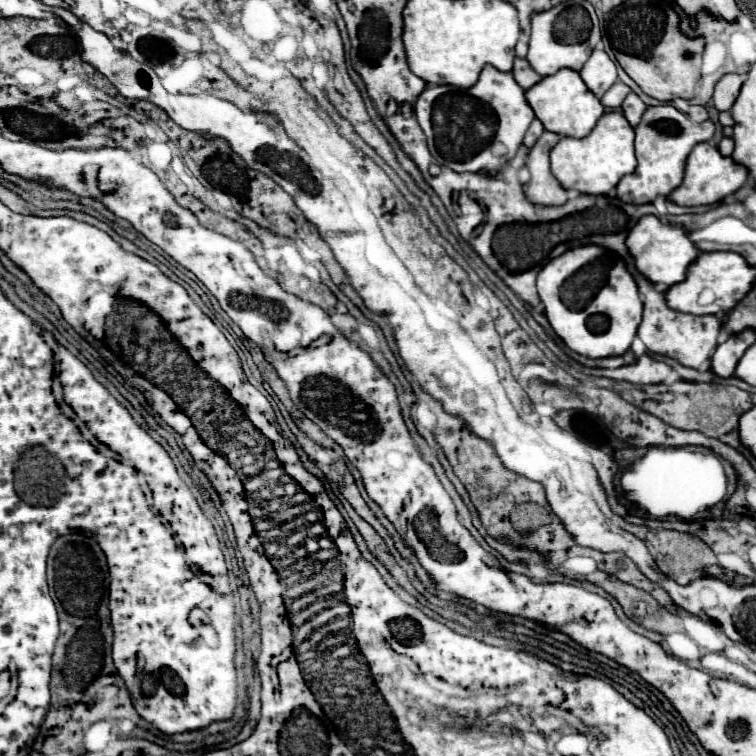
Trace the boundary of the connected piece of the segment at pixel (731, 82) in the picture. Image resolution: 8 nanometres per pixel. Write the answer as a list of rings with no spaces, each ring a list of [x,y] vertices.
[[[724,74],[718,84],[714,86],[714,106],[718,110],[730,110],[730,104],[734,104],[734,96],[738,96],[738,88],[742,86],[742,78],[746,74]]]

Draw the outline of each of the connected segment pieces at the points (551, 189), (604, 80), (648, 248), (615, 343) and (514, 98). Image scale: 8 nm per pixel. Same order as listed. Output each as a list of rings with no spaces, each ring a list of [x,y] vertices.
[[[544,130],[544,134],[530,148],[526,166],[532,174],[526,196],[534,204],[564,204],[568,200],[568,190],[558,182],[550,168],[550,150],[558,144],[560,136]]]
[[[598,48],[592,52],[588,62],[580,70],[580,76],[598,98],[602,98],[606,90],[618,80],[616,64],[610,60],[610,56],[604,50],[598,50]]]
[[[642,216],[642,220],[630,230],[626,240],[630,254],[636,258],[636,268],[654,284],[674,286],[686,280],[688,266],[698,258],[700,250],[688,238],[688,230],[684,226],[670,226],[662,222],[658,216]]]
[[[586,244],[552,258],[538,274],[544,314],[566,346],[588,358],[624,354],[642,322],[642,300],[626,262],[612,250]]]
[[[490,64],[468,90],[448,84],[428,86],[418,96],[414,114],[426,132],[428,148],[440,166],[448,166],[456,172],[486,170],[488,174],[496,174],[510,158],[514,158],[534,120],[526,90],[514,80],[514,74],[496,70]]]

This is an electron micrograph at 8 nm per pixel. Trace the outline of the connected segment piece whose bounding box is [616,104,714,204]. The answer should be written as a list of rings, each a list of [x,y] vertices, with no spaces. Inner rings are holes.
[[[658,104],[648,106],[640,124],[636,126],[636,158],[638,168],[632,174],[626,174],[616,190],[622,202],[632,204],[646,204],[654,202],[656,196],[668,196],[676,190],[684,180],[686,158],[698,142],[708,142],[714,136],[712,120],[706,122],[692,122],[688,114],[676,110],[672,104]]]

